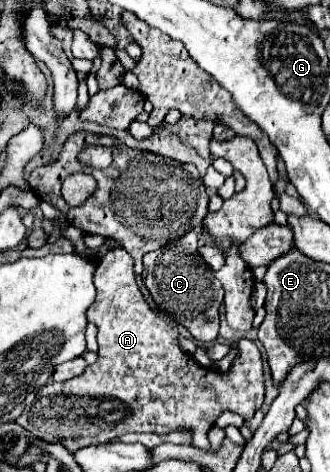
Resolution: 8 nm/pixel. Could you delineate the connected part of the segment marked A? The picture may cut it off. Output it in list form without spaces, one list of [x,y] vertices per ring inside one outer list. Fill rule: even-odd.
[[[124,248],[108,250],[94,274],[96,300],[86,318],[98,326],[98,360],[78,378],[50,382],[40,388],[36,402],[16,420],[46,442],[60,442],[76,452],[90,444],[106,444],[128,432],[168,434],[184,428],[208,448],[208,430],[218,414],[232,410],[252,418],[264,402],[264,374],[258,346],[242,338],[240,356],[228,374],[202,368],[178,344],[174,322],[164,320],[146,304],[134,276],[134,260]],[[216,386],[216,388],[214,388]],[[228,390],[228,392],[226,392]],[[228,396],[228,398],[226,398]]]

